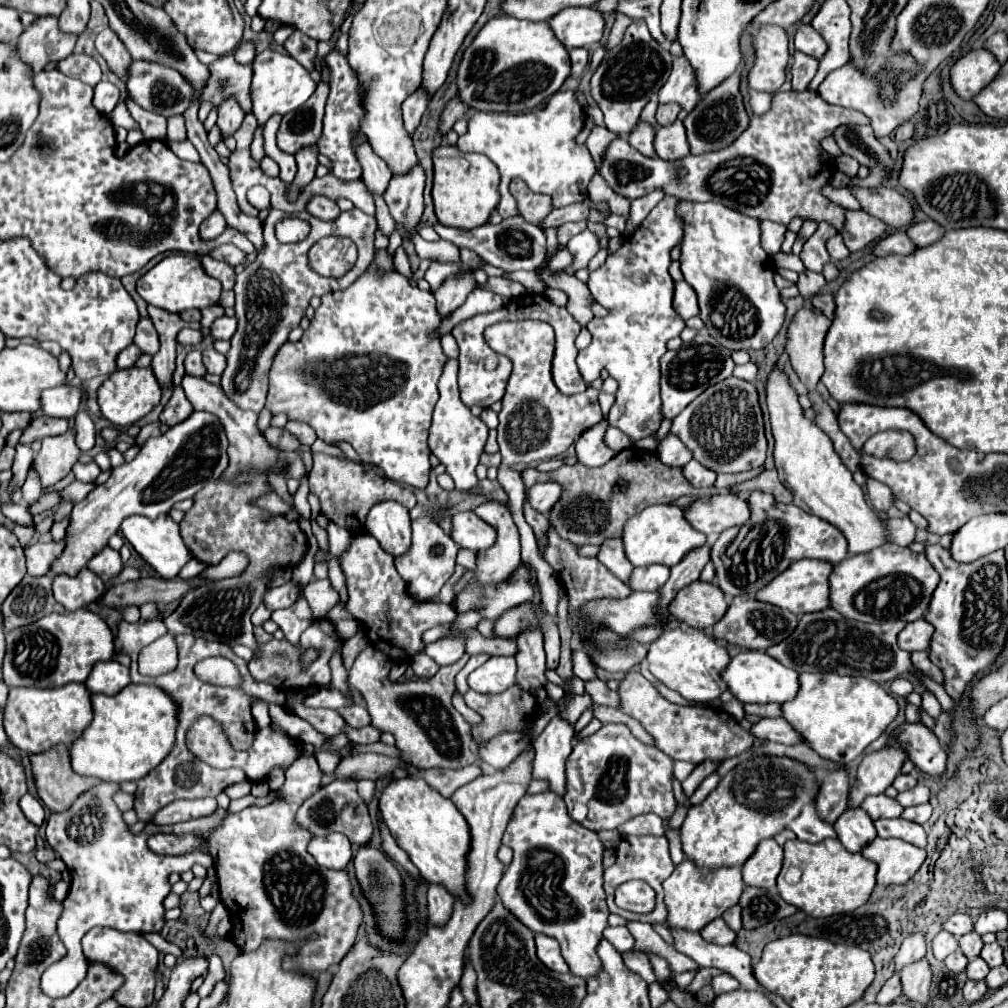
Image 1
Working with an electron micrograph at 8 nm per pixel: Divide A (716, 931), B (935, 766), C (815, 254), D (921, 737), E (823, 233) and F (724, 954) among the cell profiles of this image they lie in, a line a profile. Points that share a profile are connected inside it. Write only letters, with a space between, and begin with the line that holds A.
A
B D
C E
F

